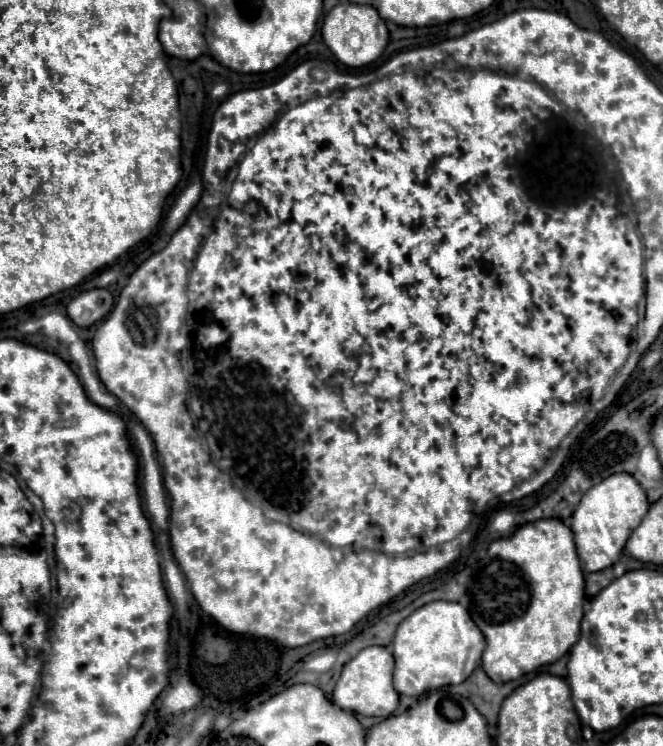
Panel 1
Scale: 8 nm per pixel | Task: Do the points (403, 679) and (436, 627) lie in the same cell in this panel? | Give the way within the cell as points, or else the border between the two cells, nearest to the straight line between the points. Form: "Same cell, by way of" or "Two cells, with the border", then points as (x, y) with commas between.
Same cell, by way of (404, 668), (419, 661), (425, 646)

